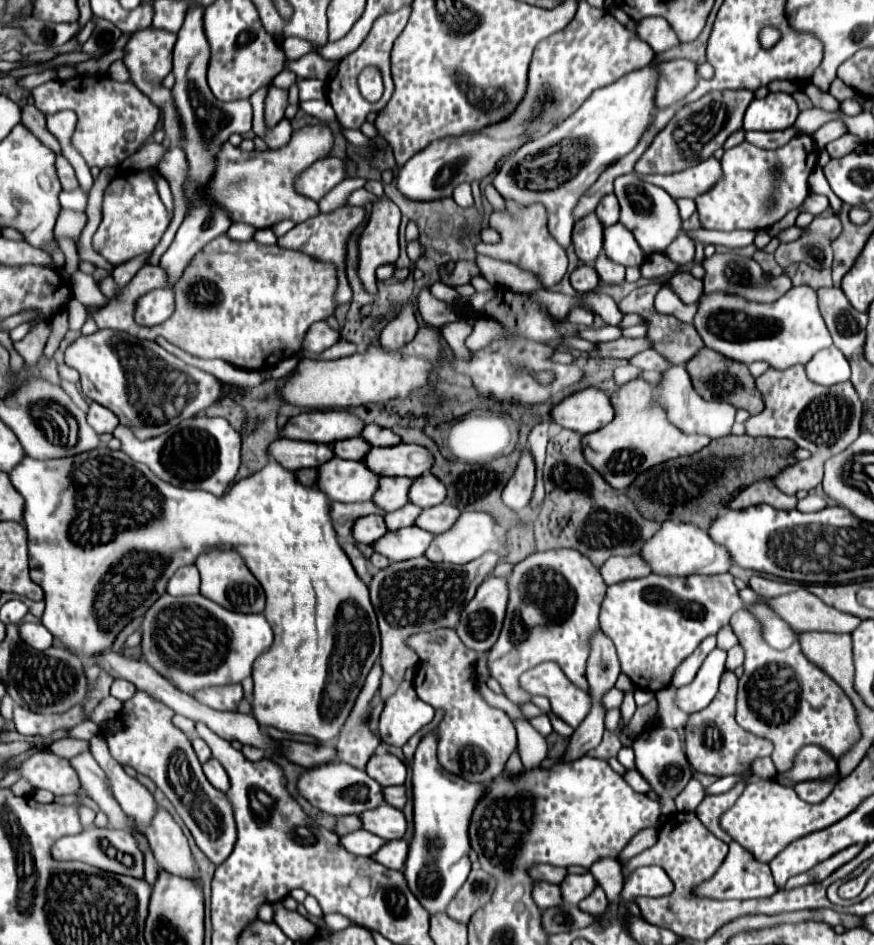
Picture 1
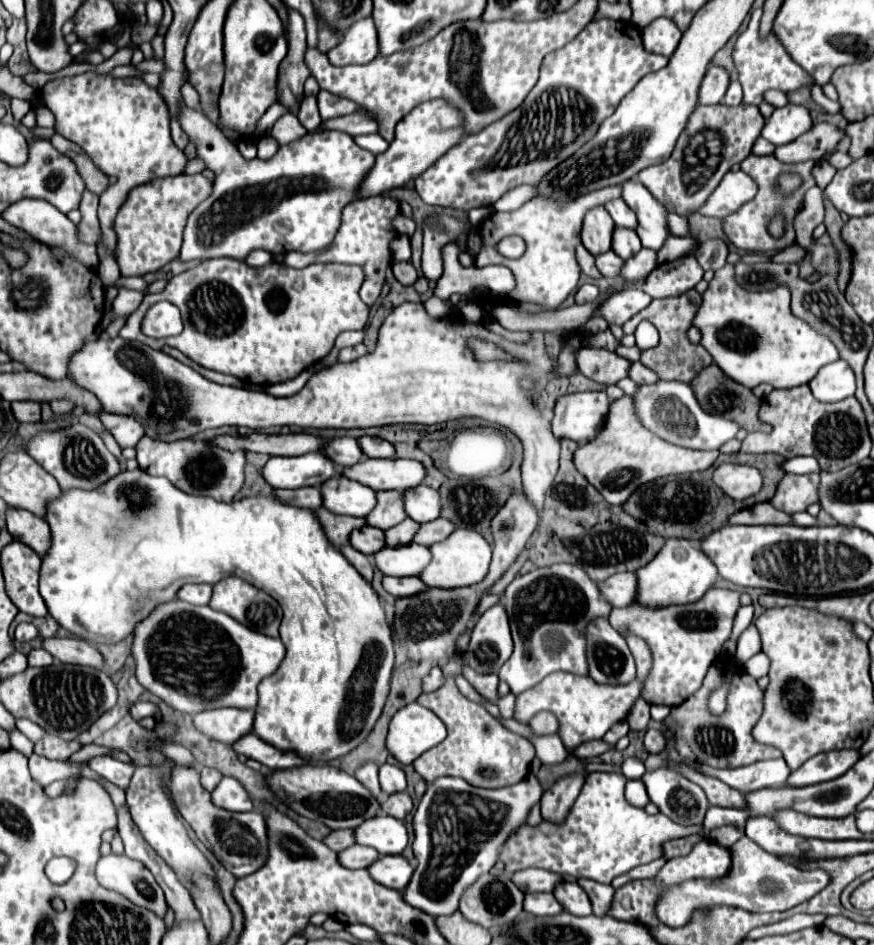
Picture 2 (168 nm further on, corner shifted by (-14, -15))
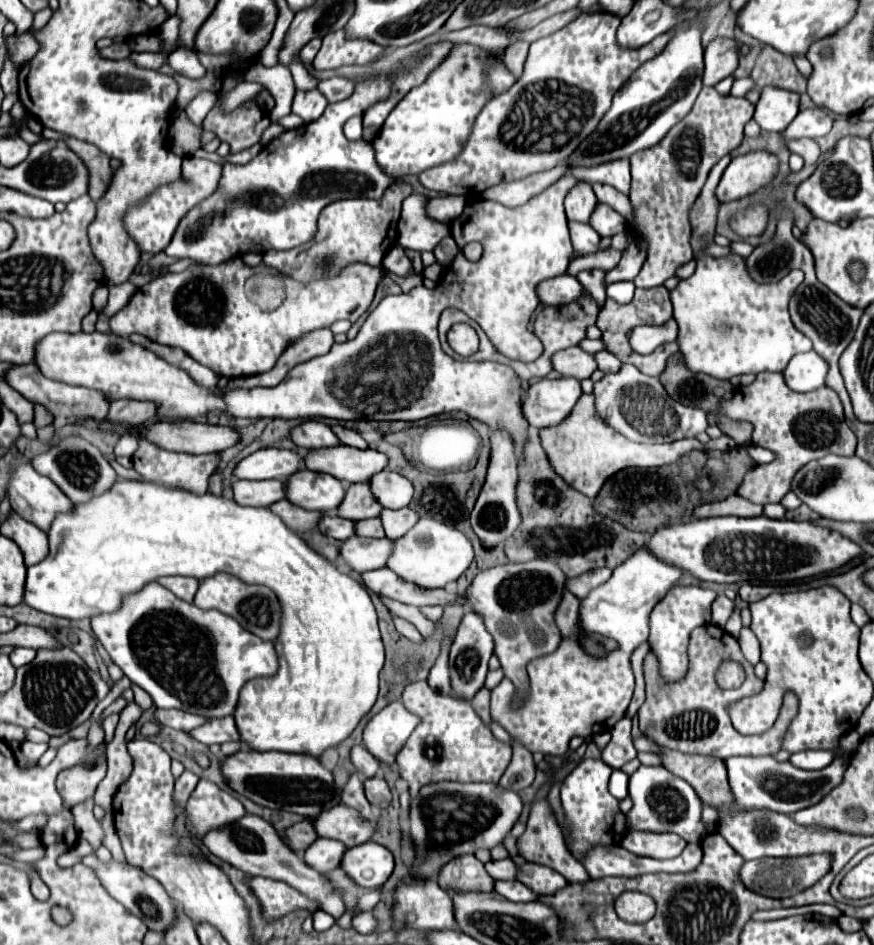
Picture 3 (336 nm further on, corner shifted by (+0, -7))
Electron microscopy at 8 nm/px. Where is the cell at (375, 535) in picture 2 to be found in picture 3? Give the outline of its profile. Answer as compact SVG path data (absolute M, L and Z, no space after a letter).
M323 516L321 522L319 522L319 530L325 534L325 536L331 536L339 542L345 542L349 540L351 536L355 536L355 522L353 520L345 520L345 518L331 518L331 516Z

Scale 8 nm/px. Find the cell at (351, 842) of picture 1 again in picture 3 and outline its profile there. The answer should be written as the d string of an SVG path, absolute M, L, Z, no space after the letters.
M319 838L303 852L303 858L311 868L315 868L319 872L327 872L341 864L345 850L347 848L343 844L337 844L337 840Z

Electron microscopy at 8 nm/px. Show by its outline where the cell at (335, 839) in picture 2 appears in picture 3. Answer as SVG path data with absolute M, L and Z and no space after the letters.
M301 820L301 822L293 824L291 828L285 830L285 836L287 836L289 848L293 848L293 852L303 852L305 848L309 848L309 844L313 844L317 840L317 832L315 832L311 820Z

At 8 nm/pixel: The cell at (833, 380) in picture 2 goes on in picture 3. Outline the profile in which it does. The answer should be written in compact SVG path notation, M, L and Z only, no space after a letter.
M815 350L797 354L785 368L783 376L791 390L795 392L809 392L815 388L825 386L825 376L829 372L829 364L821 358Z

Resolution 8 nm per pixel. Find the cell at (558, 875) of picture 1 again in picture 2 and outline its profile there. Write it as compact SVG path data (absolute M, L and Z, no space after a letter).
M527 868L527 870L515 872L511 876L511 880L517 884L519 890L529 894L529 892L553 892L555 884L561 882L563 878L555 872L547 872L547 870L539 870L539 868Z

